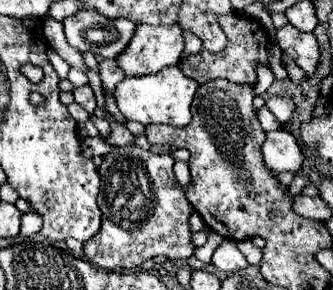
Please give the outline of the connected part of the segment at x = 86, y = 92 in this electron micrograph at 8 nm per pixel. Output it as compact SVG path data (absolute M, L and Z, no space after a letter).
M89 86L87 88L75 88L73 96L75 96L77 104L81 104L89 114L93 114L97 104L95 104L95 94L93 94L93 90Z

